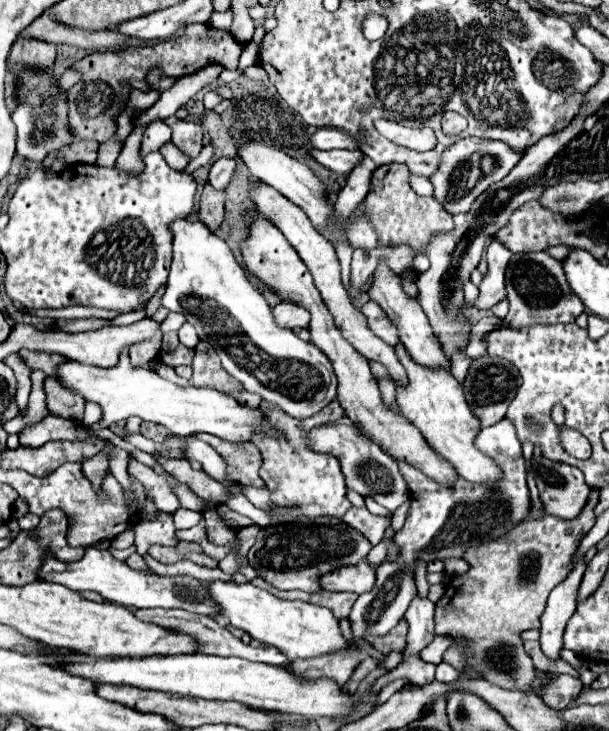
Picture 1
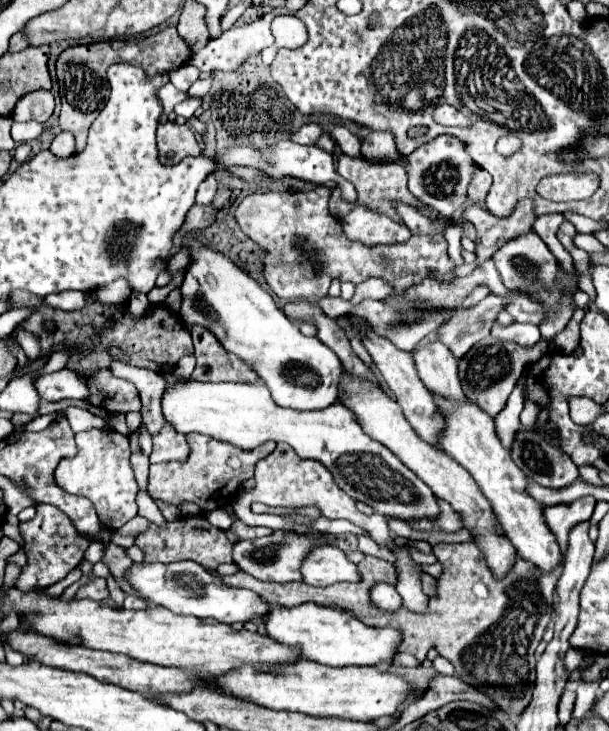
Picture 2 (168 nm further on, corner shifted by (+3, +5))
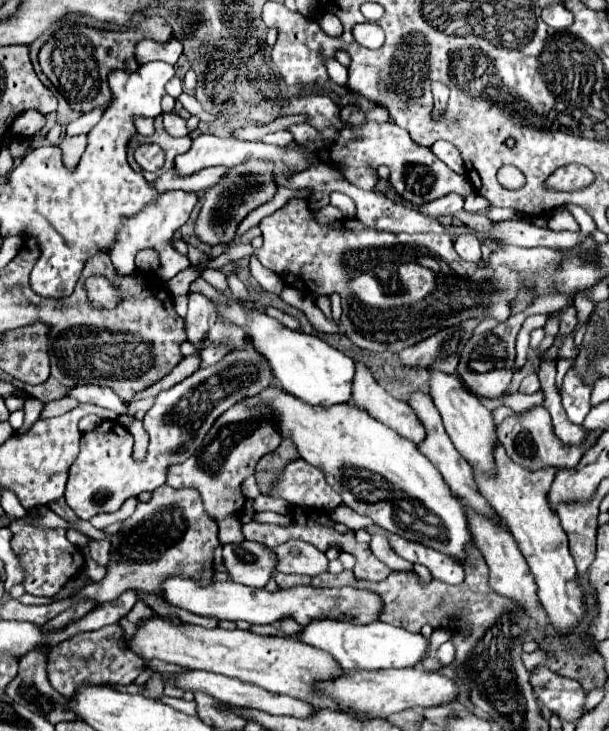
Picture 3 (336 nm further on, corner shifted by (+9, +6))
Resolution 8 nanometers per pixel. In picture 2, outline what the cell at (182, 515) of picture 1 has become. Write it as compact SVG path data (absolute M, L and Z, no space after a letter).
M214 509L214 511L208 511L208 513L202 513L202 517L206 517L206 519L210 519L210 523L214 525L214 527L218 527L218 529L222 529L222 531L226 531L230 525L232 525L232 519L230 519L230 515L224 511L224 509Z

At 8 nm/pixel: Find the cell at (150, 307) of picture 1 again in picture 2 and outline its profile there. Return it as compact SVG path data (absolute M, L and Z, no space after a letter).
M181 248L180 251L176 254L177 255L174 255L170 259L167 266L171 276L178 270L184 269L185 267L187 267L188 263L190 262L190 256L187 255L189 254L188 249Z

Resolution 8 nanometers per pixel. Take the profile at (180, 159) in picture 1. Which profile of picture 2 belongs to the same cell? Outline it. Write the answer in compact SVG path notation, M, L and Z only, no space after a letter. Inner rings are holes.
M162 123L158 125L158 151L166 165L176 165L184 157L200 155L200 145L188 125L178 123ZM172 153L172 157L168 157Z

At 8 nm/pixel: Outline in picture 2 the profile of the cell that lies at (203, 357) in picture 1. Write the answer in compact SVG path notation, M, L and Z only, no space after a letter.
M204 327L192 329L196 369L194 381L232 381L232 383L258 383L256 373L242 363L236 355L224 351L216 337Z

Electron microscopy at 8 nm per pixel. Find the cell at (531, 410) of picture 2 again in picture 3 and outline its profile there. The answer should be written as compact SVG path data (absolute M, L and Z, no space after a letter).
M530 374L522 380L520 384L520 392L522 394L534 394L536 390L540 390L540 382L538 382L538 376L536 374Z

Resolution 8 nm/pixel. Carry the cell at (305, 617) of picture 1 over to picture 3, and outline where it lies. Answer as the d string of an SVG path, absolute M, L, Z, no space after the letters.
M314 620L308 626L304 626L302 634L298 634L296 640L316 646L320 650L326 650L328 654L334 656L334 660L346 672L412 668L424 660L428 646L430 646L428 638L424 638L422 634L412 634L408 630L402 630L402 628L384 624L384 622L372 622L366 626L358 626L352 622L342 622L342 620Z

